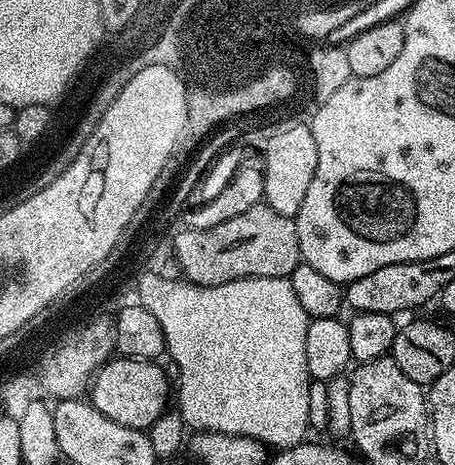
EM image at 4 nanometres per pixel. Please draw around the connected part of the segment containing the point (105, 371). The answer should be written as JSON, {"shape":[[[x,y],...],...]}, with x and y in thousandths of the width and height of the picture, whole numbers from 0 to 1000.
{"shape":[[[257,766],[242,772],[202,813],[198,869],[233,901],[268,910],[268,918],[325,925],[371,877],[369,811],[360,804],[358,783],[338,776],[297,776],[284,768]]]}

